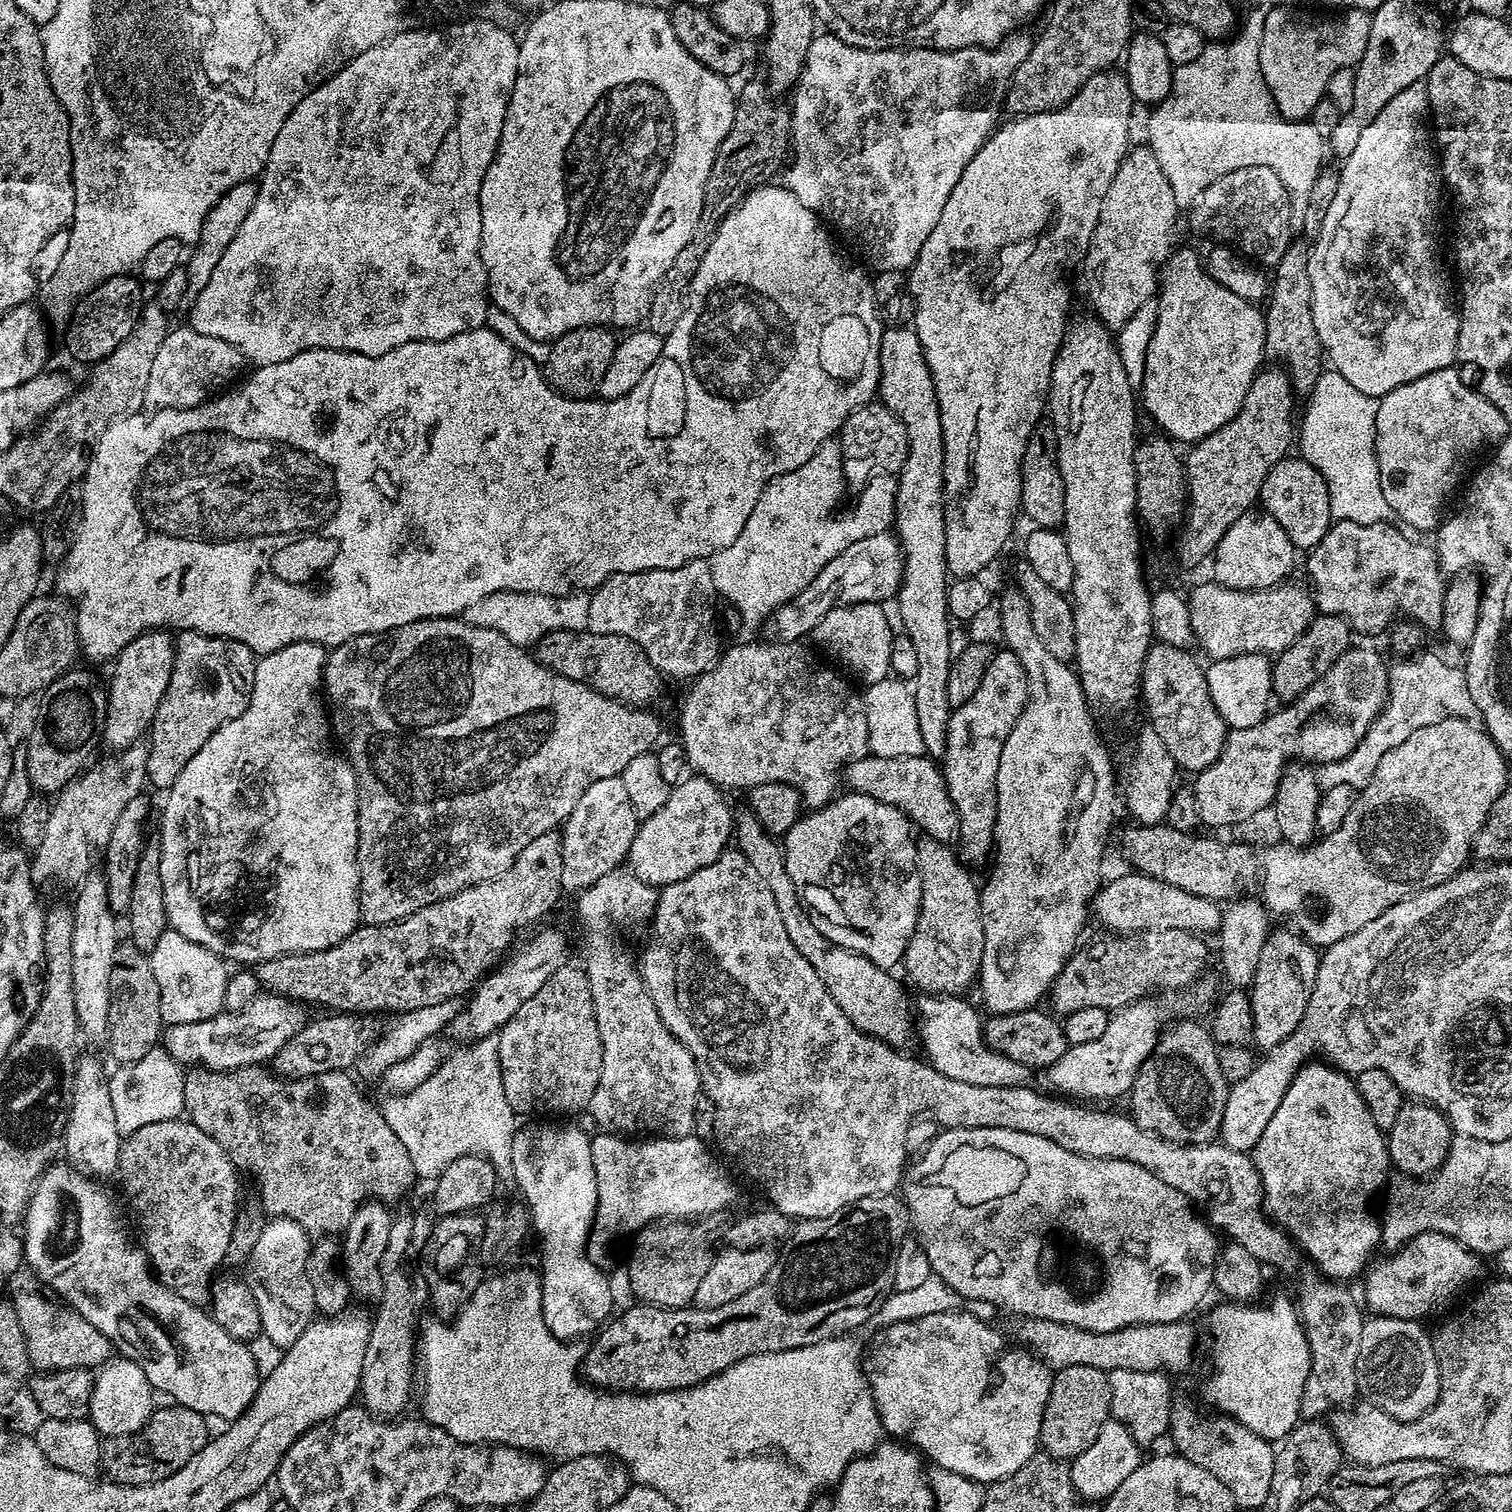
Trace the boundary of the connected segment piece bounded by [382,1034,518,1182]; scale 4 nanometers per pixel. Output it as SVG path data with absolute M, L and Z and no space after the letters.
M496 1034L483 1036L467 1046L460 1046L464 1048L450 1053L449 1056L447 1053L441 1059L438 1069L440 1092L435 1088L435 1083L429 1082L413 1092L393 1095L388 1098L392 1100L382 1104L386 1122L390 1122L390 1130L394 1130L398 1138L402 1138L402 1146L406 1146L406 1154L410 1154L410 1162L421 1181L435 1181L442 1174L442 1170L450 1166L450 1162L473 1154L487 1156L501 1177L511 1177L512 1139L518 1127L518 1116L506 1102L506 1090L502 1086L502 1070L498 1058L499 1041L500 1037Z

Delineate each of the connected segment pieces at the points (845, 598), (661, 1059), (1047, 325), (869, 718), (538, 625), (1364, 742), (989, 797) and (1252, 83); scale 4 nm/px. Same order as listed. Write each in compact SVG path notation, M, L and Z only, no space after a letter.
M891 531L875 532L842 550L790 602L786 602L776 609L766 621L766 629L773 641L800 642L812 633L830 614L830 610L841 608L847 604L879 604L888 602L900 590L900 583L904 577L904 552L900 542Z
M621 866L610 870L610 874L606 874L602 878L598 878L598 882L593 884L591 888L585 888L579 893L580 899L580 916L584 920L588 920L588 929L584 932L584 961L582 967L586 978L590 982L590 998L594 1002L594 1014L598 1022L598 1034L602 1038L602 1074L598 1078L598 1086L592 1095L590 1105L590 1113L596 1119L597 1129L603 1130L608 1134L655 1134L657 1137L662 1136L691 1136L693 1135L692 1127L694 1126L694 1102L698 1102L698 1098L702 1094L700 1086L700 1072L696 1068L694 1058L690 1054L690 1050L686 1050L686 1046L682 1046L682 1042L678 1042L678 1038L674 1034L670 1034L670 1030L662 1022L662 1018L658 1014L658 1010L654 1006L654 1002L650 998L650 994L644 980L640 976L640 970L637 961L628 953L628 948L624 945L622 937L616 933L616 927L619 924L640 924L651 921L652 911L656 908L656 903L660 893L657 885L642 882L642 878L638 878L627 867Z
M1105 70L1094 74L1081 88L1070 102L1053 112L1033 112L1031 114L1017 115L1010 124L1003 124L993 131L982 147L976 151L974 158L962 170L962 178L958 178L958 186L950 190L950 198L946 198L946 206L942 206L942 214L938 218L938 226L930 230L930 238L922 246L918 258L912 263L907 273L908 293L916 307L914 327L918 338L922 342L924 357L928 363L930 374L934 378L934 390L938 398L938 410L942 418L942 438L944 439L944 521L946 522L946 562L966 562L970 576L980 576L985 571L980 560L985 560L989 566L996 564L996 555L1004 548L1008 535L1012 532L1012 519L1018 516L1020 507L1020 463L1022 454L1026 450L1026 442L1034 430L1034 426L1041 423L1046 412L1048 402L1048 387L1052 377L1052 367L1056 361L1058 350L1064 341L1064 333L1070 327L1070 309L1064 305L1064 292L1044 292L1044 296L1036 296L1036 300L1026 299L1028 283L1017 278L1023 276L1036 276L1036 272L1025 272L1028 268L1025 252L1016 252L1012 244L1020 240L1020 232L1044 232L1048 224L1052 224L1052 212L1058 206L1066 206L1070 202L1071 184L1092 184L1096 180L1094 168L1083 168L1082 162L1096 160L1096 156L1127 156L1130 151L1128 144L1128 131L1132 128L1132 108L1134 101L1127 82L1123 75L1116 70Z
M889 678L867 685L863 689L868 751L878 758L914 758L925 755L922 729L918 726L918 710L914 706L916 693L904 678Z
M584 590L567 596L547 596L546 594L538 594L537 592L499 592L498 594L490 594L486 598L482 598L482 602L474 602L474 606L470 606L462 613L462 619L474 626L498 630L506 638L510 638L510 642L514 642L515 644L535 646L542 637L554 630L565 628L571 632L579 632L587 629L589 614L589 593Z
M1428 651L1401 659L1389 669L1388 701L1360 740L1359 746L1346 758L1335 761L1336 765L1342 766L1344 776L1340 778L1354 778L1354 762L1370 762L1370 748L1384 748L1383 756L1425 726L1432 726L1446 718L1473 719L1477 715L1463 667L1454 666L1440 655Z
M1001 650L993 655L991 662L986 666L986 674L982 674L982 682L978 690L974 690L974 698L970 698L970 702L966 702L952 713L948 727L948 746L942 757L942 771L945 785L960 819L958 852L961 857L988 858L993 855L996 834L996 779L1002 758L1002 746L1006 746L1006 738L1010 738L1010 730L1014 730L1014 722L1018 722L1027 701L1028 679L1022 662L1018 662L1018 654Z
M1265 7L1250 11L1245 20L1243 17L1239 21L1231 38L1209 43L1202 54L1194 58L1194 62L1181 64L1173 71L1170 94L1151 109L1146 144L1152 149L1154 158L1158 158L1158 166L1162 166L1162 174L1166 174L1166 182L1170 182L1174 202L1180 210L1191 209L1206 186L1218 182L1218 178L1234 170L1242 170L1246 166L1264 166L1272 170L1281 179L1290 198L1290 228L1294 234L1300 234L1309 193L1324 168L1322 162L1324 152L1326 156L1326 140L1315 131L1310 122L1286 119L1273 102L1273 96L1262 78L1260 62L1266 12Z

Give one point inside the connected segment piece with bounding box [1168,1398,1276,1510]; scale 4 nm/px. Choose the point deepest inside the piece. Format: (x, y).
(1246, 1462)

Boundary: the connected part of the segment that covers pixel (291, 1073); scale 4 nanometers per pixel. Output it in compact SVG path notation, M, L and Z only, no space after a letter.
M355 1013L326 1014L324 1018L307 1021L293 1038L270 1061L271 1069L283 1079L312 1077L322 1074L351 1069L351 1065L363 1057L378 1034L373 1017Z

